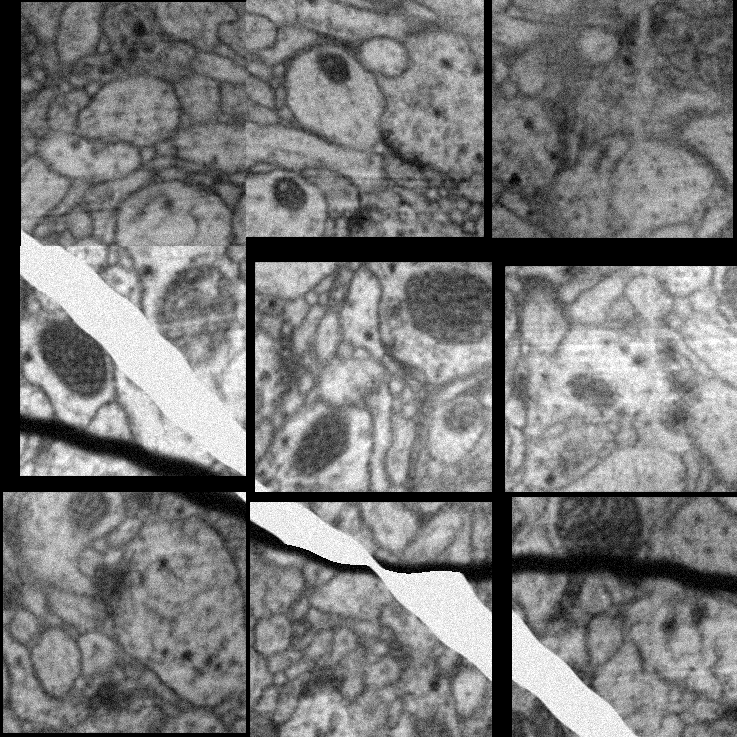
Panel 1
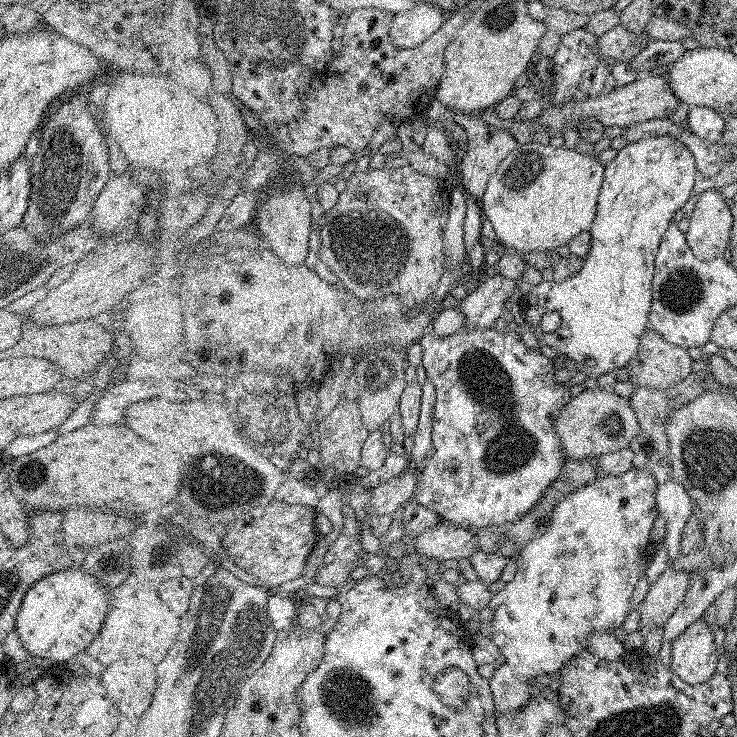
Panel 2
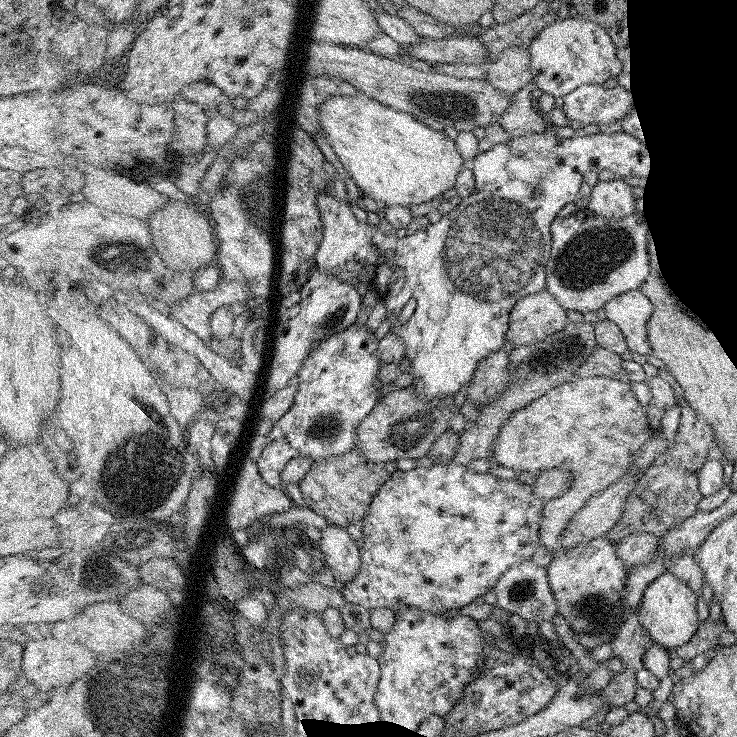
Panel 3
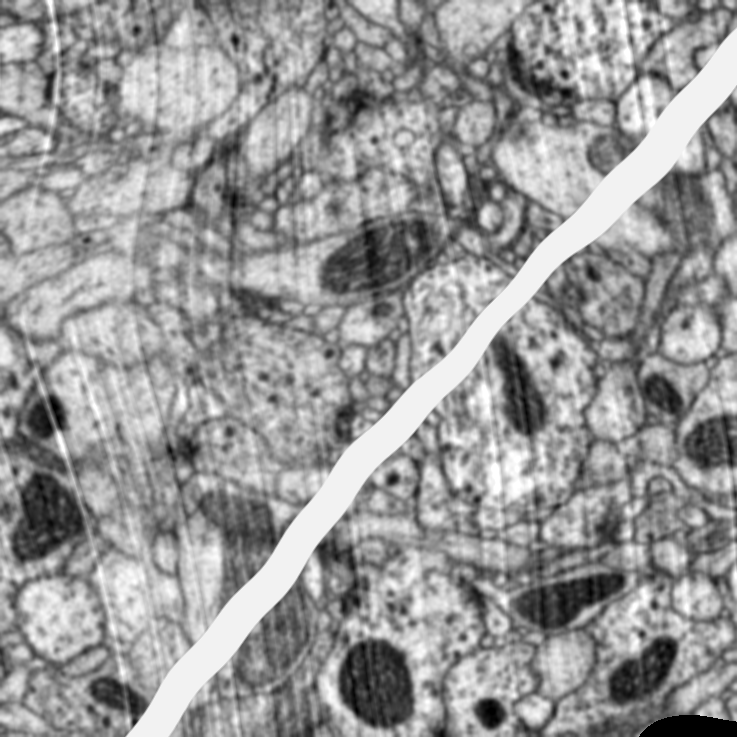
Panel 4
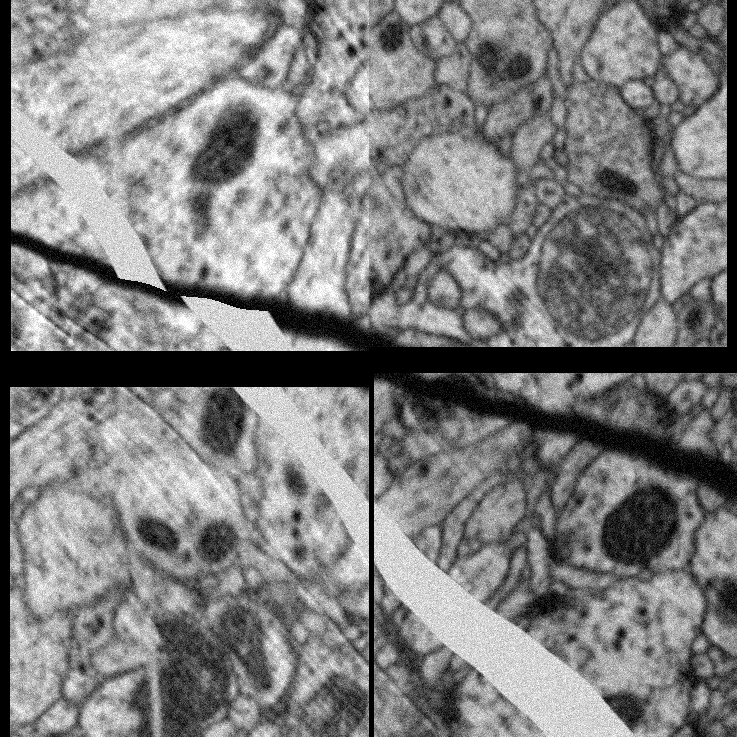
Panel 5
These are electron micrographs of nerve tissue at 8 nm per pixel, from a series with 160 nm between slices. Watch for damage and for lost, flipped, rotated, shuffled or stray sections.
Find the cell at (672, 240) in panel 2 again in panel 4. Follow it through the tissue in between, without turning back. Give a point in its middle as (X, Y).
(691, 335)

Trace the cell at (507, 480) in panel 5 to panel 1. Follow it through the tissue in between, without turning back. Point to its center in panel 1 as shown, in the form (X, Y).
(260, 591)

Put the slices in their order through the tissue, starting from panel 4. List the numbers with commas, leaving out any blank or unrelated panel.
4, 2, 1, 3, 5

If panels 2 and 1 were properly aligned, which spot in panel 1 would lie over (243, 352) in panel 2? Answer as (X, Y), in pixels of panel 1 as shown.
(597, 400)

